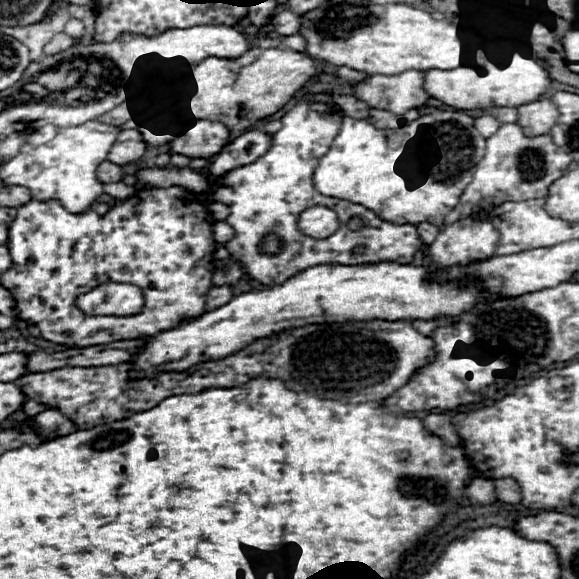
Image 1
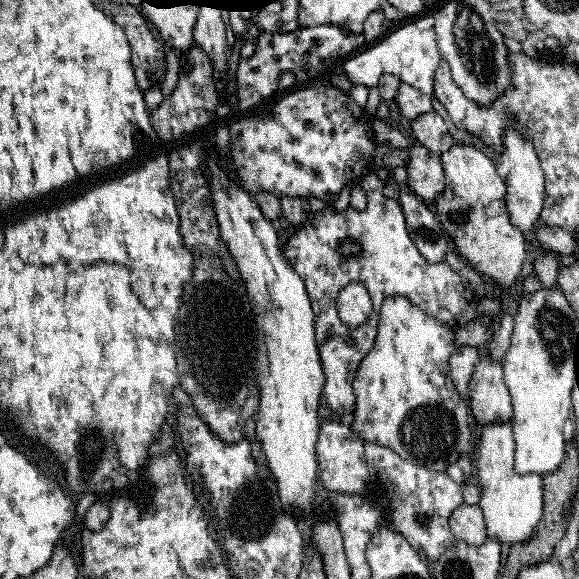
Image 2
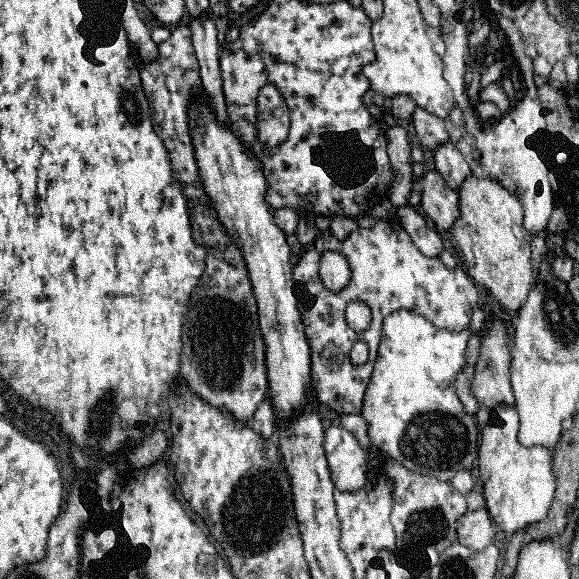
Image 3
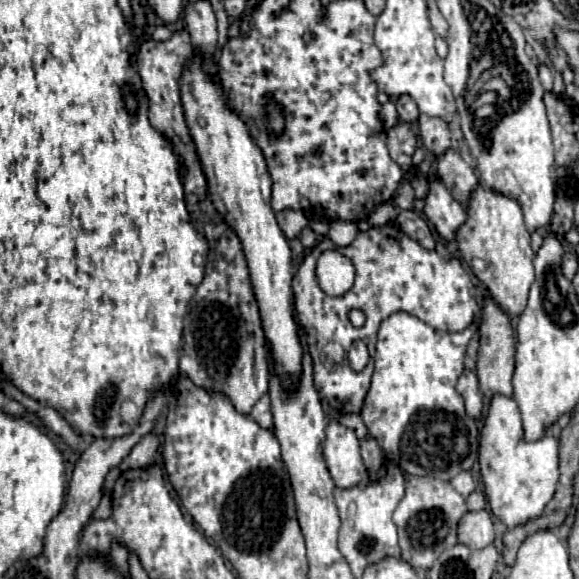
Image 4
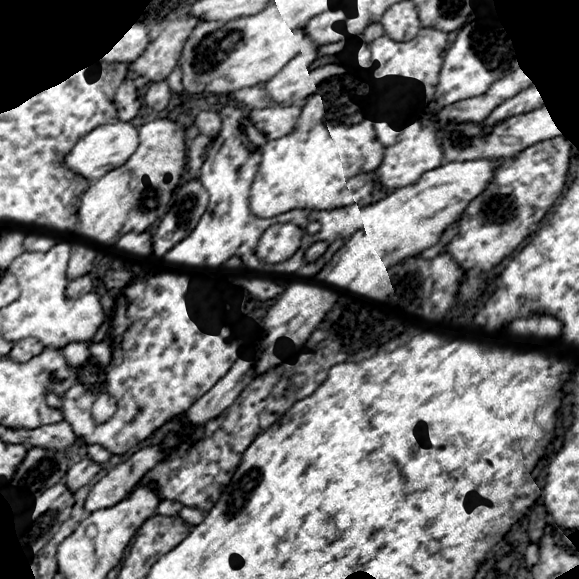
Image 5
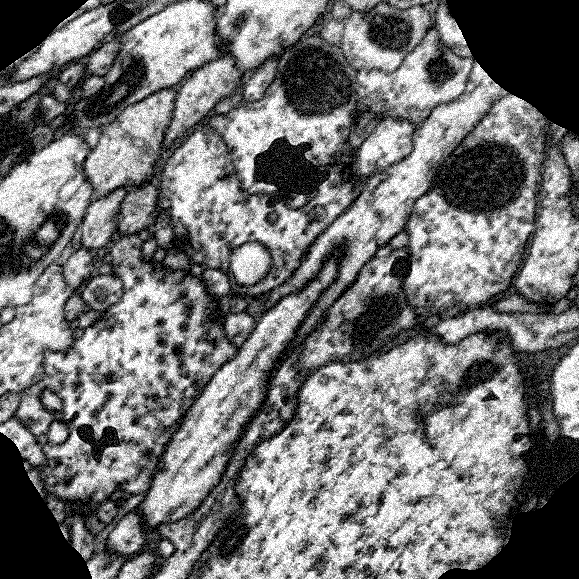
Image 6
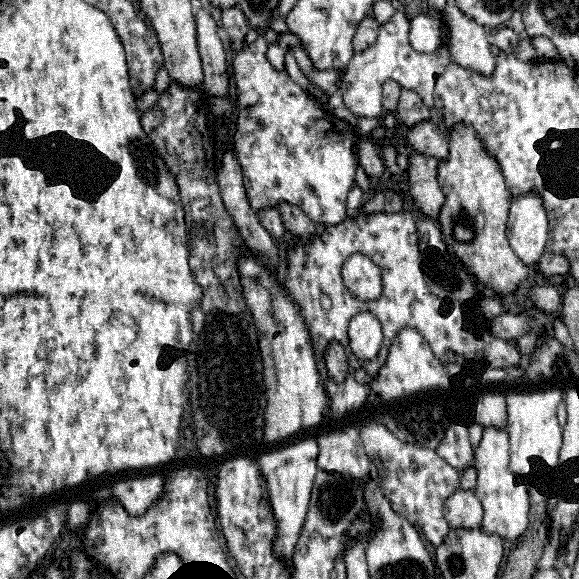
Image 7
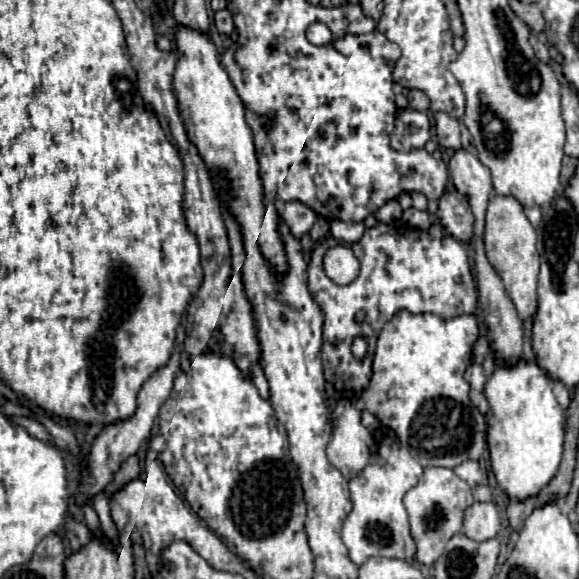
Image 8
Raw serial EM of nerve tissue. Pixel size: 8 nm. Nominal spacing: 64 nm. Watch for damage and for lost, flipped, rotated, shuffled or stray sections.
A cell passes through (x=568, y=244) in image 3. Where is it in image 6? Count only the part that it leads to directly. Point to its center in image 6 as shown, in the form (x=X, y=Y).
(x=71, y=76)

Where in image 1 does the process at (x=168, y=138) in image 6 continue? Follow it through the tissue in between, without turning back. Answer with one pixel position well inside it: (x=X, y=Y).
(x=400, y=93)

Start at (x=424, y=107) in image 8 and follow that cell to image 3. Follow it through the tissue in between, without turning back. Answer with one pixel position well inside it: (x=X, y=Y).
(x=403, y=107)

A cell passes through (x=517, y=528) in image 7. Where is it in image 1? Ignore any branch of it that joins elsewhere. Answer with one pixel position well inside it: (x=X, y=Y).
(x=513, y=75)

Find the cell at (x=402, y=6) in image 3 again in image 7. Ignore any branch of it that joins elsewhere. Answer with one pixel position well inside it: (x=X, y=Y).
(x=391, y=58)

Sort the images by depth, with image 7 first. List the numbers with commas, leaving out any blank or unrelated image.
7, 5, 2, 1, 3, 4, 6, 8

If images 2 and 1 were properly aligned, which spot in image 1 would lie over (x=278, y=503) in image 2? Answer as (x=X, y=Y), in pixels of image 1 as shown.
(x=508, y=308)

